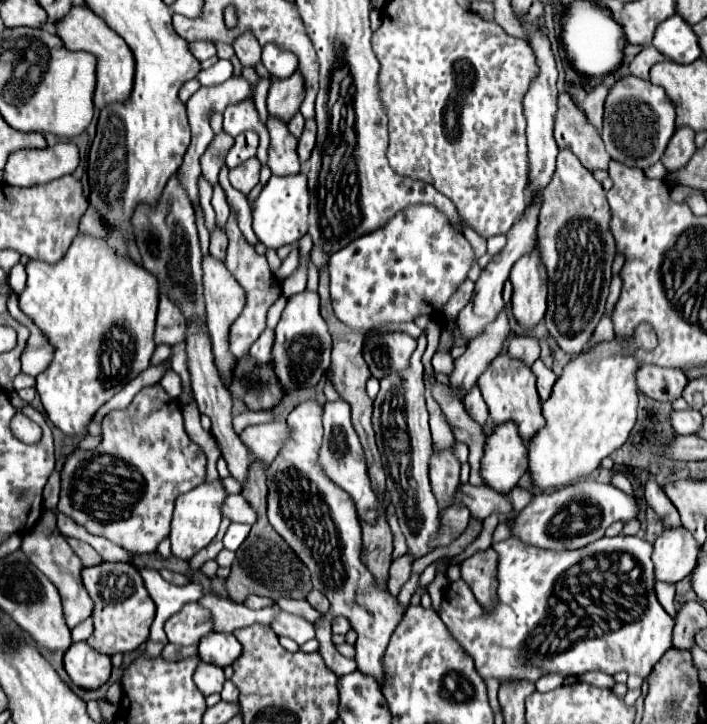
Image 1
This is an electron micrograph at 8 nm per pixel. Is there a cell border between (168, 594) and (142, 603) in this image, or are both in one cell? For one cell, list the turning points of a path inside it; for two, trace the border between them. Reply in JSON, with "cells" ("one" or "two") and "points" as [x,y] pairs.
{"cells":"two","points":[[141,572],[148,587],[147,591],[149,591],[151,599],[156,603],[156,615],[150,628],[148,640]]}

